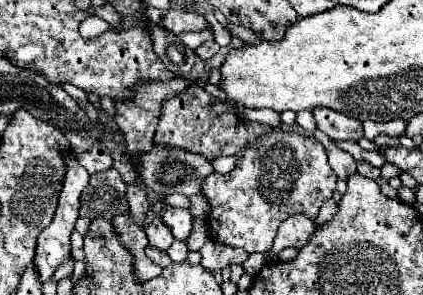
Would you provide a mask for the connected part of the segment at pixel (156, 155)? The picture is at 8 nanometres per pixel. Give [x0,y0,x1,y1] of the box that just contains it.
[138,145,214,197]

